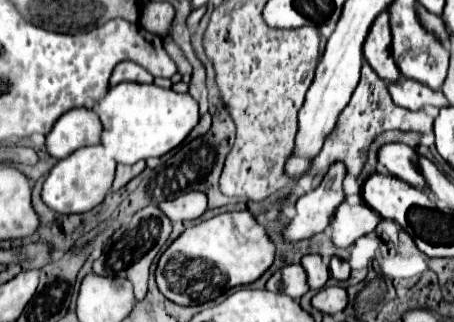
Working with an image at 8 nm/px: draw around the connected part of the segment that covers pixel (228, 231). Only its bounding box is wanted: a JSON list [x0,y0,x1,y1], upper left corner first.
[156,211,274,305]

